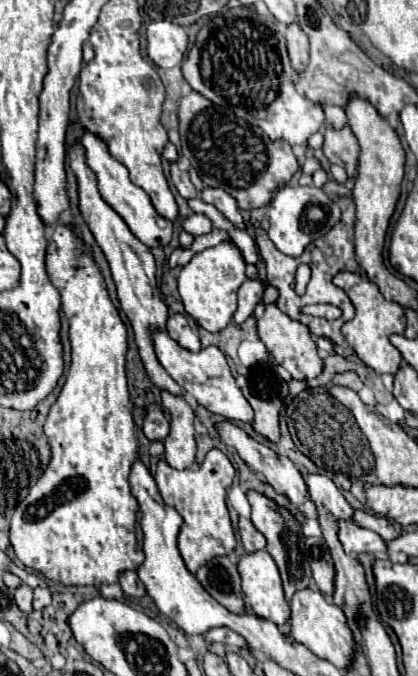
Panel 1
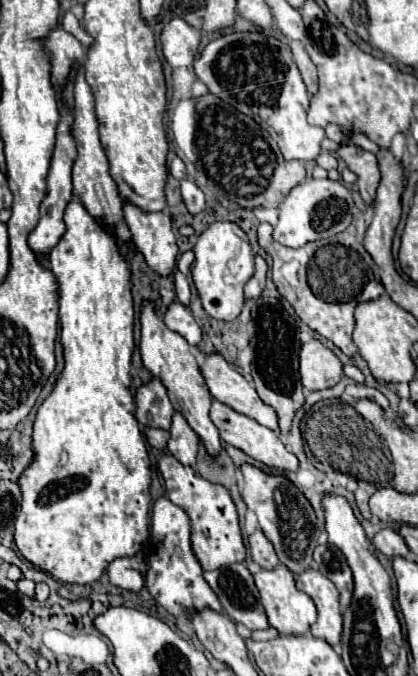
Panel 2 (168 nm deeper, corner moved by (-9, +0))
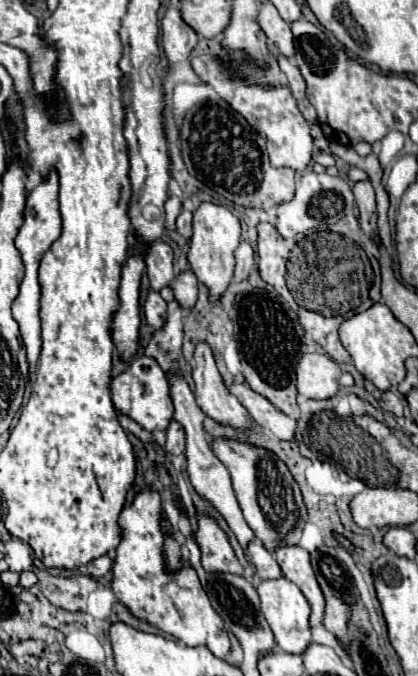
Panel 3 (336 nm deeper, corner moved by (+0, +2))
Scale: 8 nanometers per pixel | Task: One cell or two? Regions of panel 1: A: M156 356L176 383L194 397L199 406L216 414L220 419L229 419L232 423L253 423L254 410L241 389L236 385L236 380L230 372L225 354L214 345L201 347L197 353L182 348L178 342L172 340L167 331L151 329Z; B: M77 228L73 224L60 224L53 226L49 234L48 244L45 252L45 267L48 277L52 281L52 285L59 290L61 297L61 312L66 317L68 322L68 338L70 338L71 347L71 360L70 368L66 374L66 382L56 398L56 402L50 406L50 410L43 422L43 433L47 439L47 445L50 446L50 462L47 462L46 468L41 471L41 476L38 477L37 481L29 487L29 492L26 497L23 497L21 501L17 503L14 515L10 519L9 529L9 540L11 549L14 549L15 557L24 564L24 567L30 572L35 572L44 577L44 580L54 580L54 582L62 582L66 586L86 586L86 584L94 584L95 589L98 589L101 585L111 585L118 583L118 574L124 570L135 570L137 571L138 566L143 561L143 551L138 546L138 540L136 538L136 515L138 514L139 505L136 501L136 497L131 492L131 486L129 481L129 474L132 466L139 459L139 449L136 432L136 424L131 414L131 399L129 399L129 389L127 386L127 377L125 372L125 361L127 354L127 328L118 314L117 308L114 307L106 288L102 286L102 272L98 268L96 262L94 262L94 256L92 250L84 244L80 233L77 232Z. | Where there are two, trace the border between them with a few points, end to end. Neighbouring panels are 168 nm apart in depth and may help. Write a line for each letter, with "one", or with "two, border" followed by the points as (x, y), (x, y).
A: one
B: one

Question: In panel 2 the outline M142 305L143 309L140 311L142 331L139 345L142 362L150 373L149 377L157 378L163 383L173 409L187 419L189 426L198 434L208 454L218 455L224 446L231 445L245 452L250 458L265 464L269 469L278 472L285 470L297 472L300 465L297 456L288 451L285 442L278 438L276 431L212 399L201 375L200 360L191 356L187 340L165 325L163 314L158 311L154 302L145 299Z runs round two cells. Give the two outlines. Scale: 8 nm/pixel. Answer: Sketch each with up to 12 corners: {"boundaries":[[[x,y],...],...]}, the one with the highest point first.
{"boundaries":[[[154,302],[140,311],[139,350],[208,454],[224,446],[212,396],[181,334]],[[212,399],[210,418],[231,445],[278,472],[300,462],[276,431]]]}

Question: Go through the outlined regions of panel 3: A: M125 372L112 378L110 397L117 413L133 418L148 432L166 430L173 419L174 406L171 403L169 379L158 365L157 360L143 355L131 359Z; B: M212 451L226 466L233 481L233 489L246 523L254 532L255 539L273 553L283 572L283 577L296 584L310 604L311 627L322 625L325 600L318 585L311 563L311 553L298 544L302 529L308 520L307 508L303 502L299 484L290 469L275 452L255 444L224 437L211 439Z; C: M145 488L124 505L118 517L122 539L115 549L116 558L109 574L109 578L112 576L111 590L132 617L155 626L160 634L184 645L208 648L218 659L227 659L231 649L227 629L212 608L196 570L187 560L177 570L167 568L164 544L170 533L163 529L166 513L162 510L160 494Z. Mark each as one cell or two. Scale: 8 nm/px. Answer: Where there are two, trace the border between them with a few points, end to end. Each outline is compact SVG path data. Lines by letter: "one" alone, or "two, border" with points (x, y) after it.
A: one
B: two, border (297, 545), (281, 544), (272, 552)
C: one

